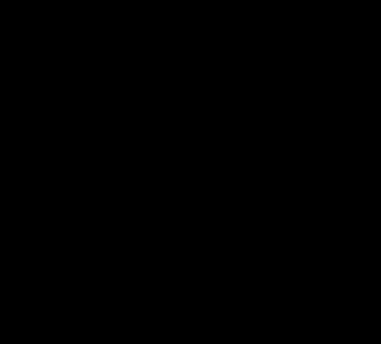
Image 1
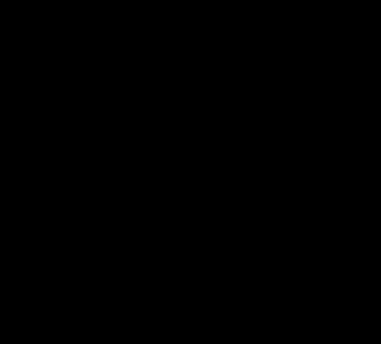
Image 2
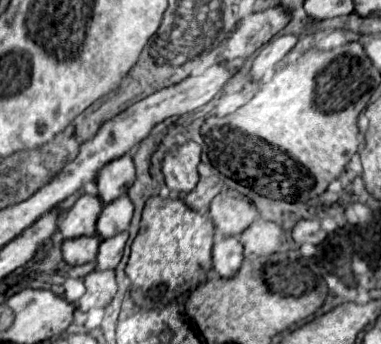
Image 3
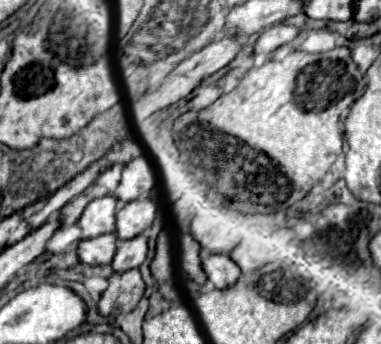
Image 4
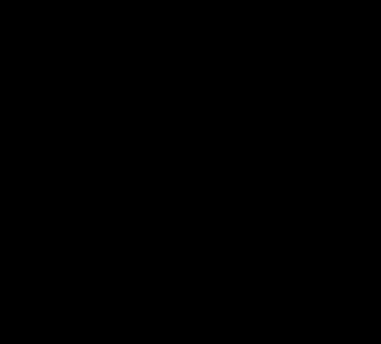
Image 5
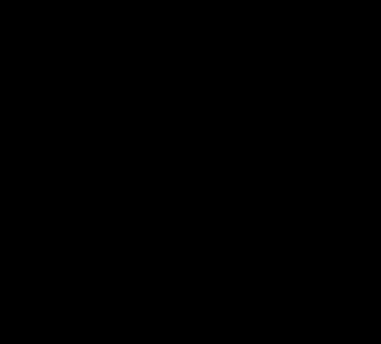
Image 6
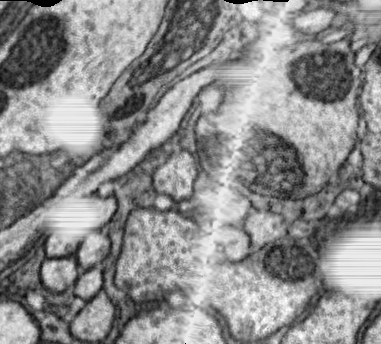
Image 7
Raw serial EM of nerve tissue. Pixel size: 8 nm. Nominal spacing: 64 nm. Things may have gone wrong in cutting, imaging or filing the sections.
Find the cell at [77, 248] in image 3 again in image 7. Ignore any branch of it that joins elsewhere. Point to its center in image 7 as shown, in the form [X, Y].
[59, 275]

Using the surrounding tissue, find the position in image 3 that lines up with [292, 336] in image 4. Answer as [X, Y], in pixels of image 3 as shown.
[299, 328]

